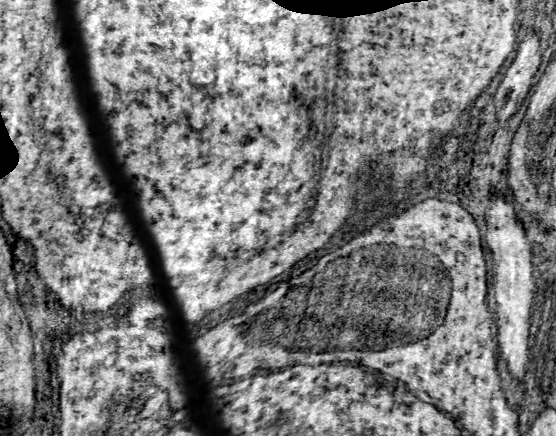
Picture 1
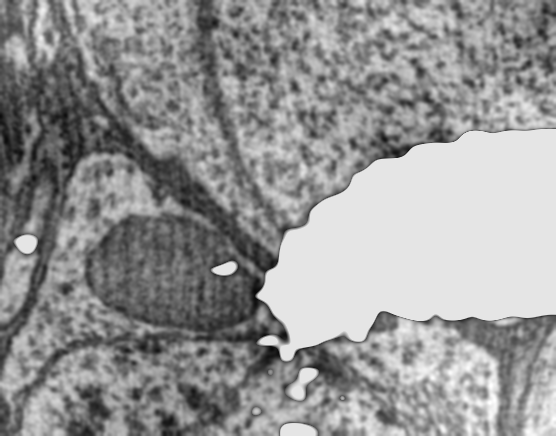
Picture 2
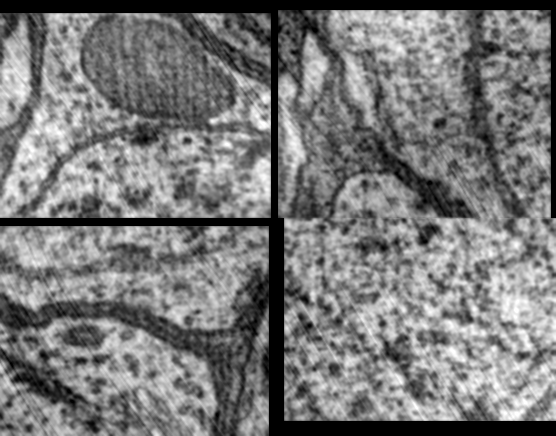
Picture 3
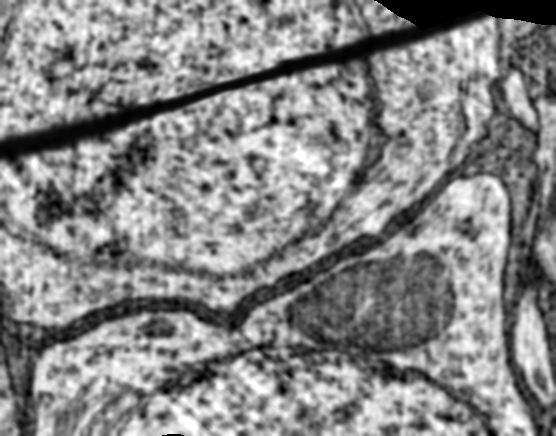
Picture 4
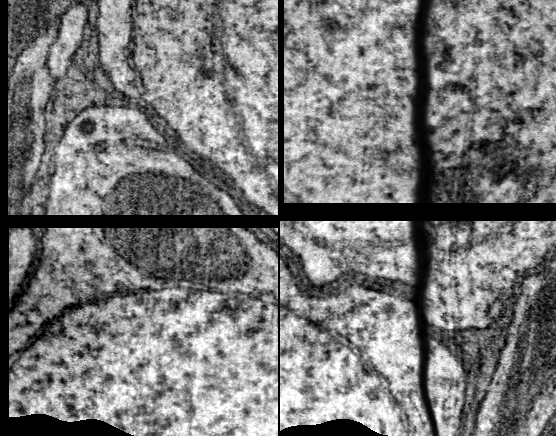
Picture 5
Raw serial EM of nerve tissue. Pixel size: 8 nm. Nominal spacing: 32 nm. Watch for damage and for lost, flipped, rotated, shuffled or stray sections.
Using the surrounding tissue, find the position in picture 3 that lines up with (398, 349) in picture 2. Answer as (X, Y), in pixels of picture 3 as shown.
(106, 361)

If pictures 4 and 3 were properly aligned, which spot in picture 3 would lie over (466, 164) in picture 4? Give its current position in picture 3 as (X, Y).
(380, 160)

